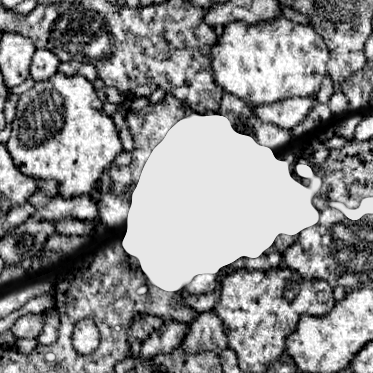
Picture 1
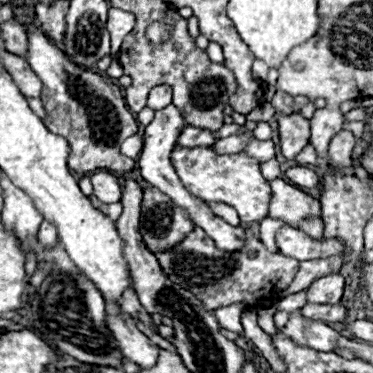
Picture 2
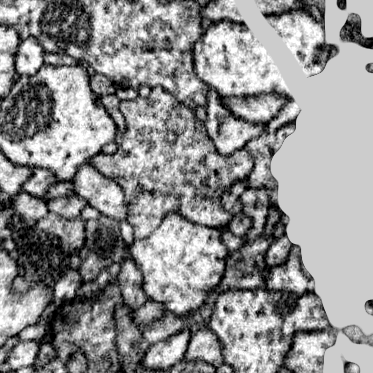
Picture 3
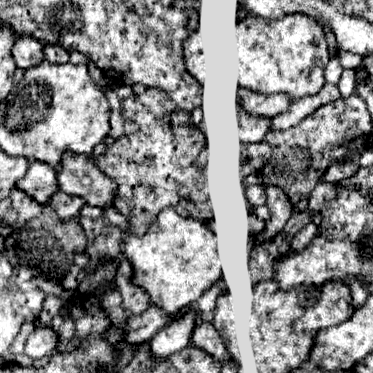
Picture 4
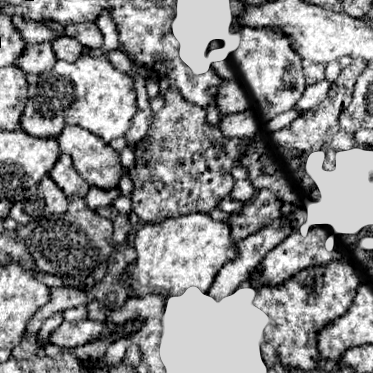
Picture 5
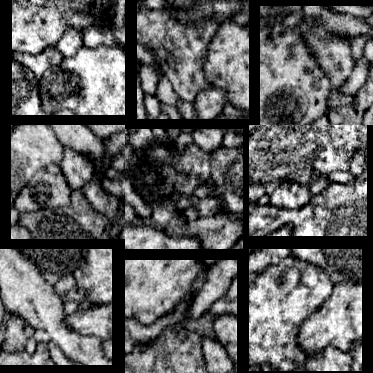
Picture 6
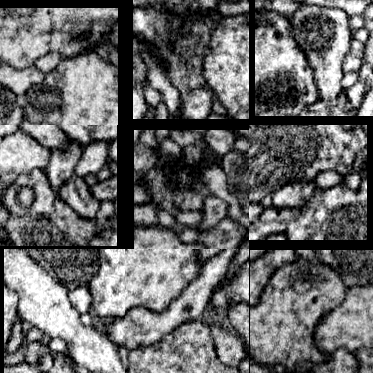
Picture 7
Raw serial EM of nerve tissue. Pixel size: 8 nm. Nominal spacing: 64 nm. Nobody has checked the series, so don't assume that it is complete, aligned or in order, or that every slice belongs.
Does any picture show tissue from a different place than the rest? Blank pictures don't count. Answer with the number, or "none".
2

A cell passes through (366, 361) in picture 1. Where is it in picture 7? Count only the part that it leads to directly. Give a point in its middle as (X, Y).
(340, 367)

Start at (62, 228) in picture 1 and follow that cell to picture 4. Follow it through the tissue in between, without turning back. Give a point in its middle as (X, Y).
(66, 206)

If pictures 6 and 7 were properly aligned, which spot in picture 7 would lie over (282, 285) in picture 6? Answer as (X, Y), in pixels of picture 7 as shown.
(294, 288)

